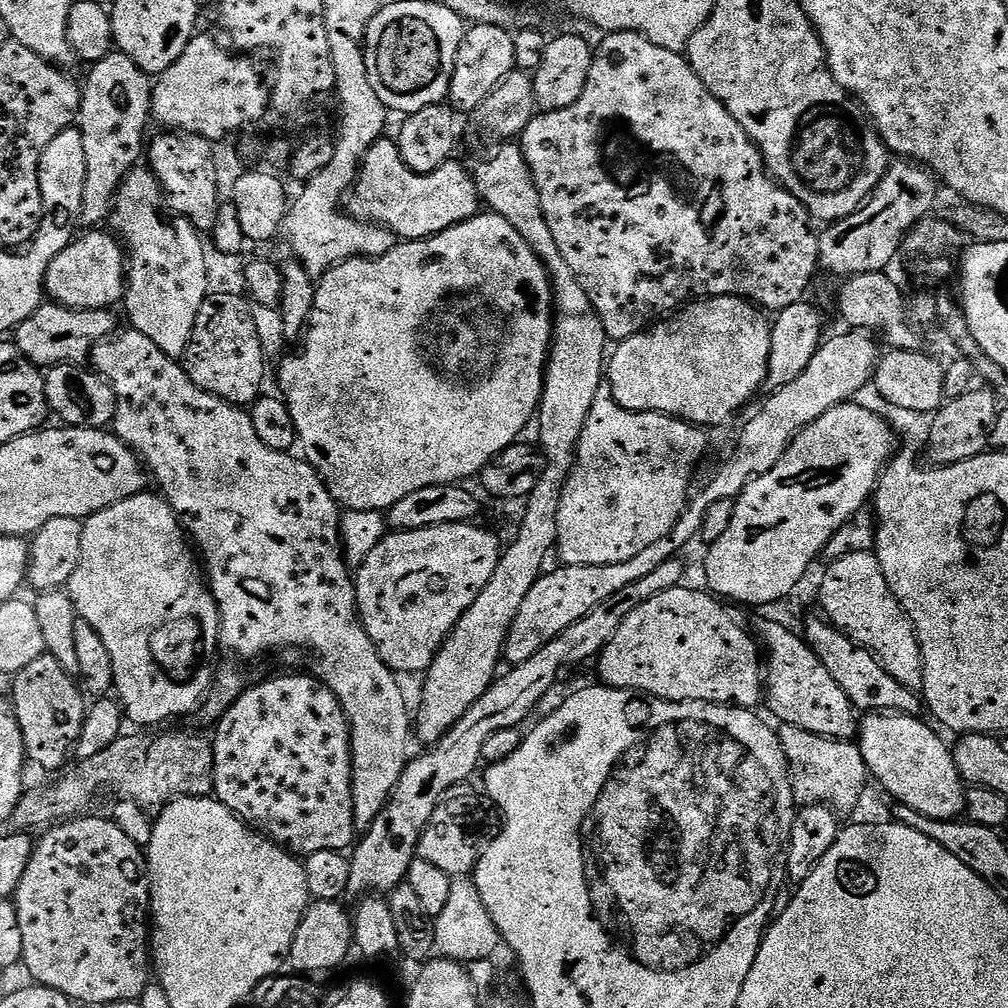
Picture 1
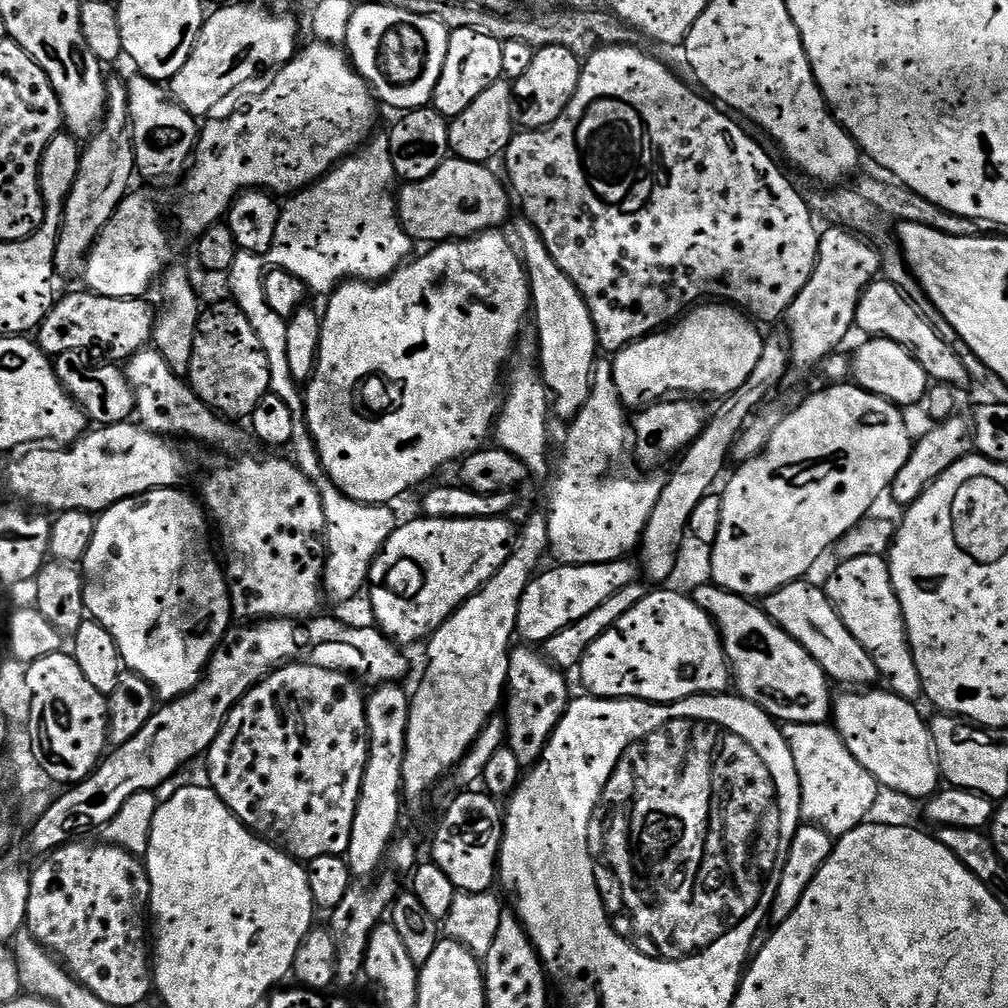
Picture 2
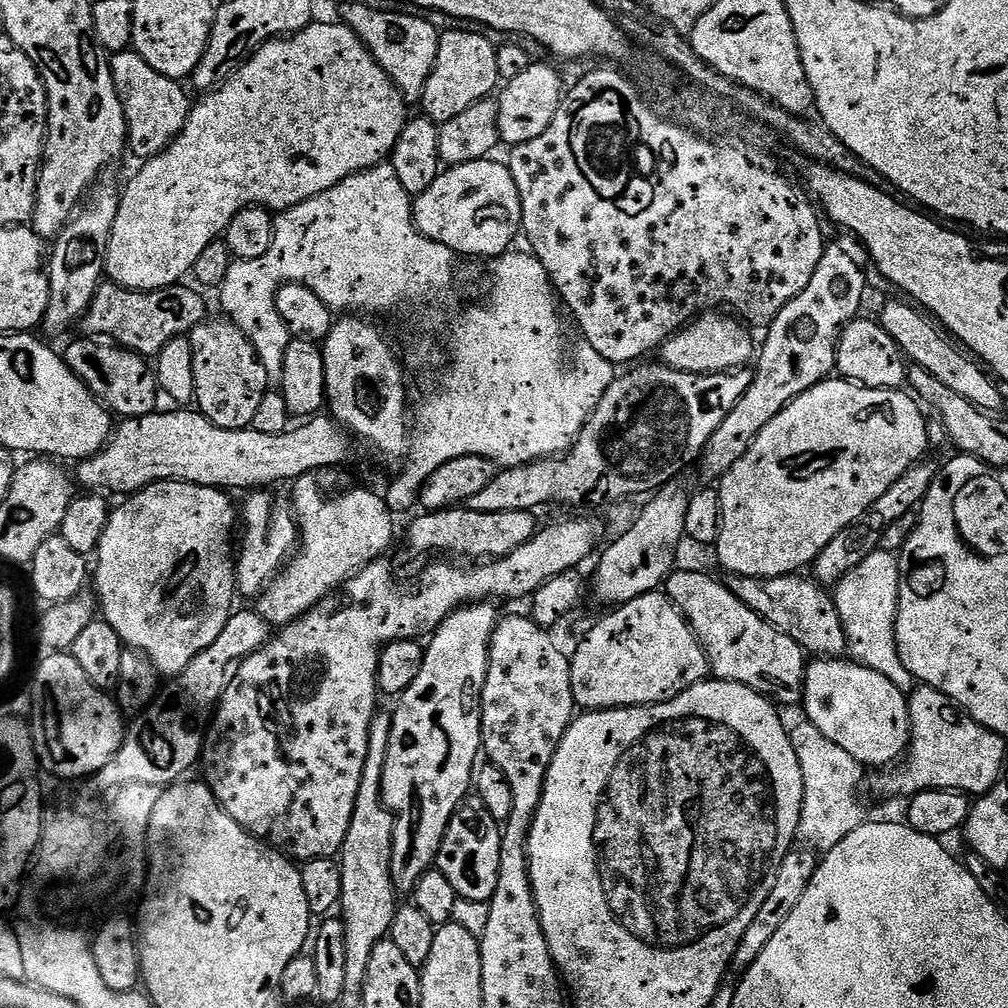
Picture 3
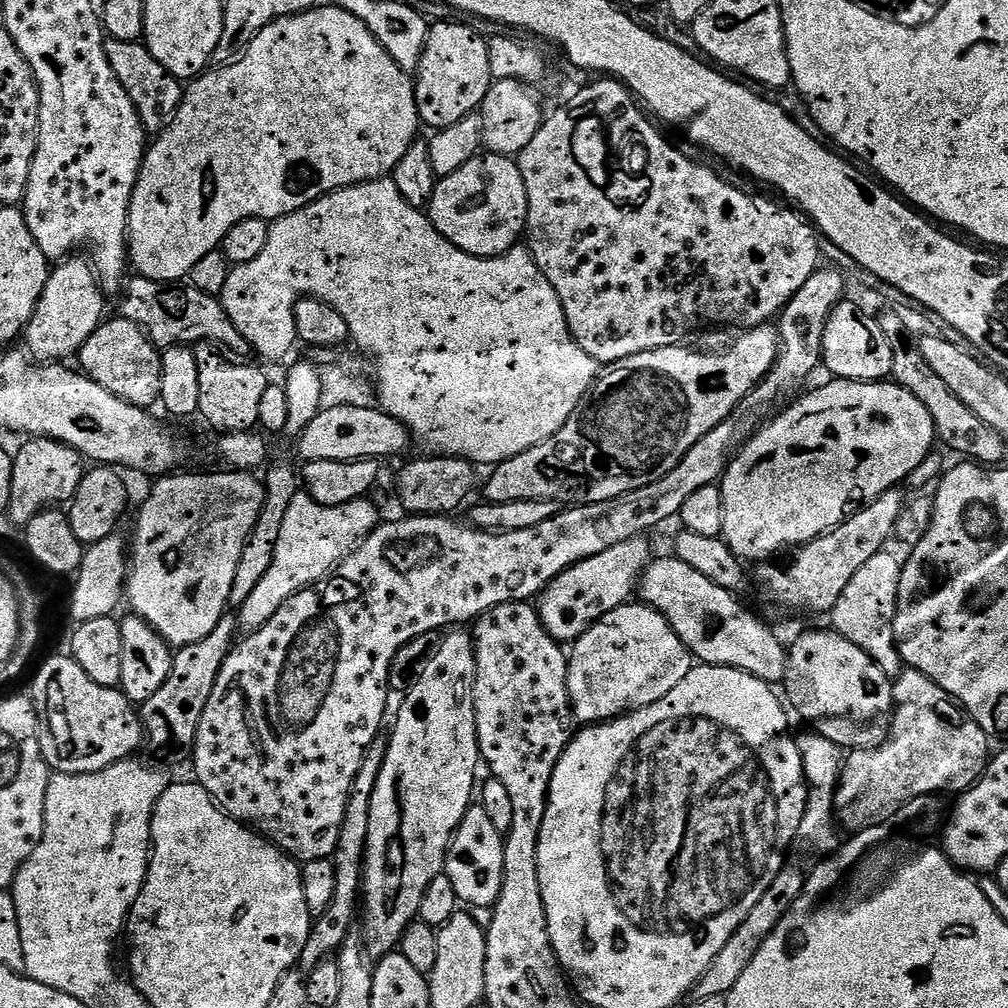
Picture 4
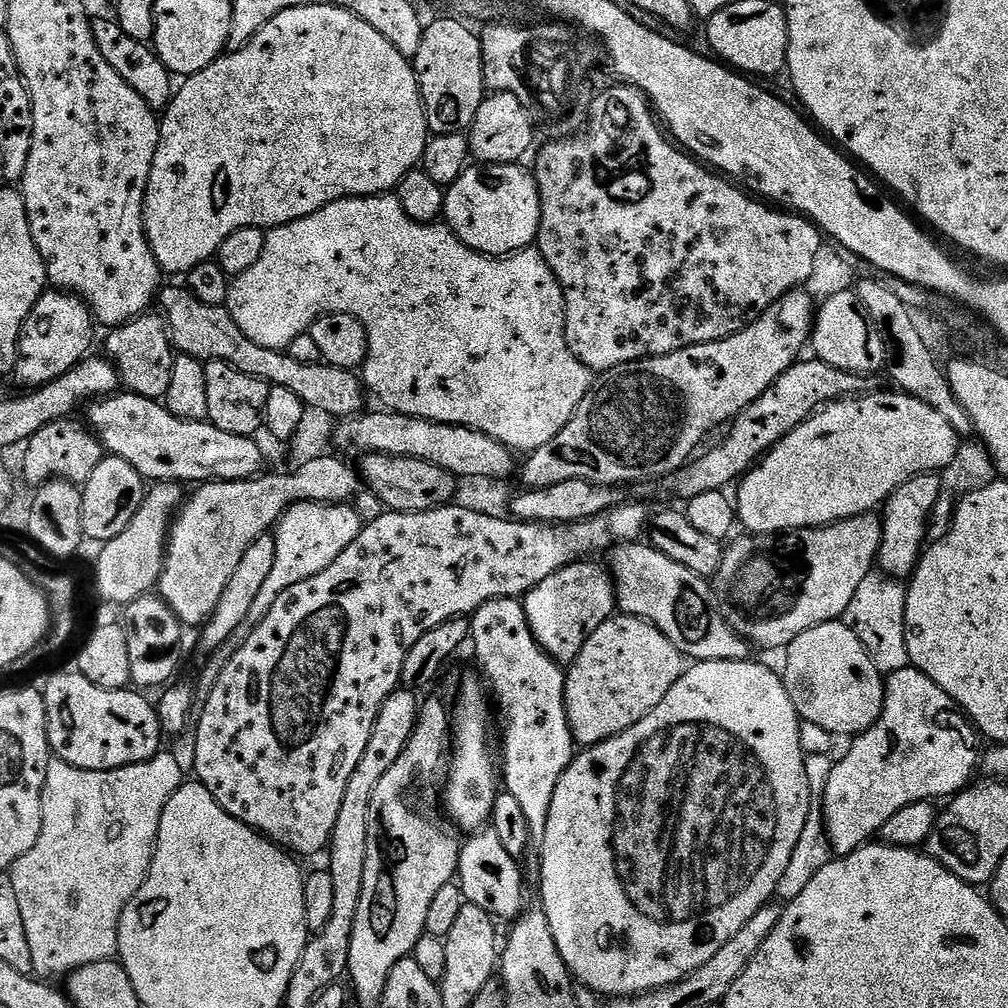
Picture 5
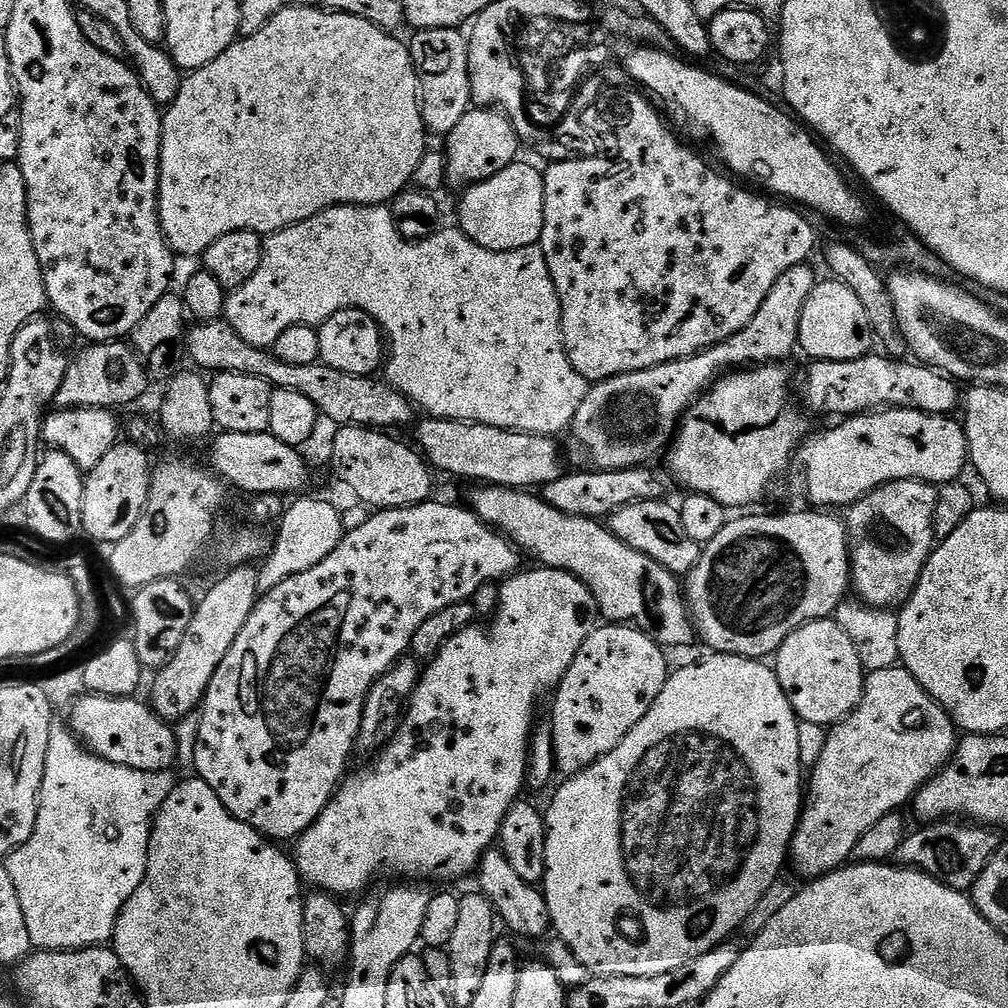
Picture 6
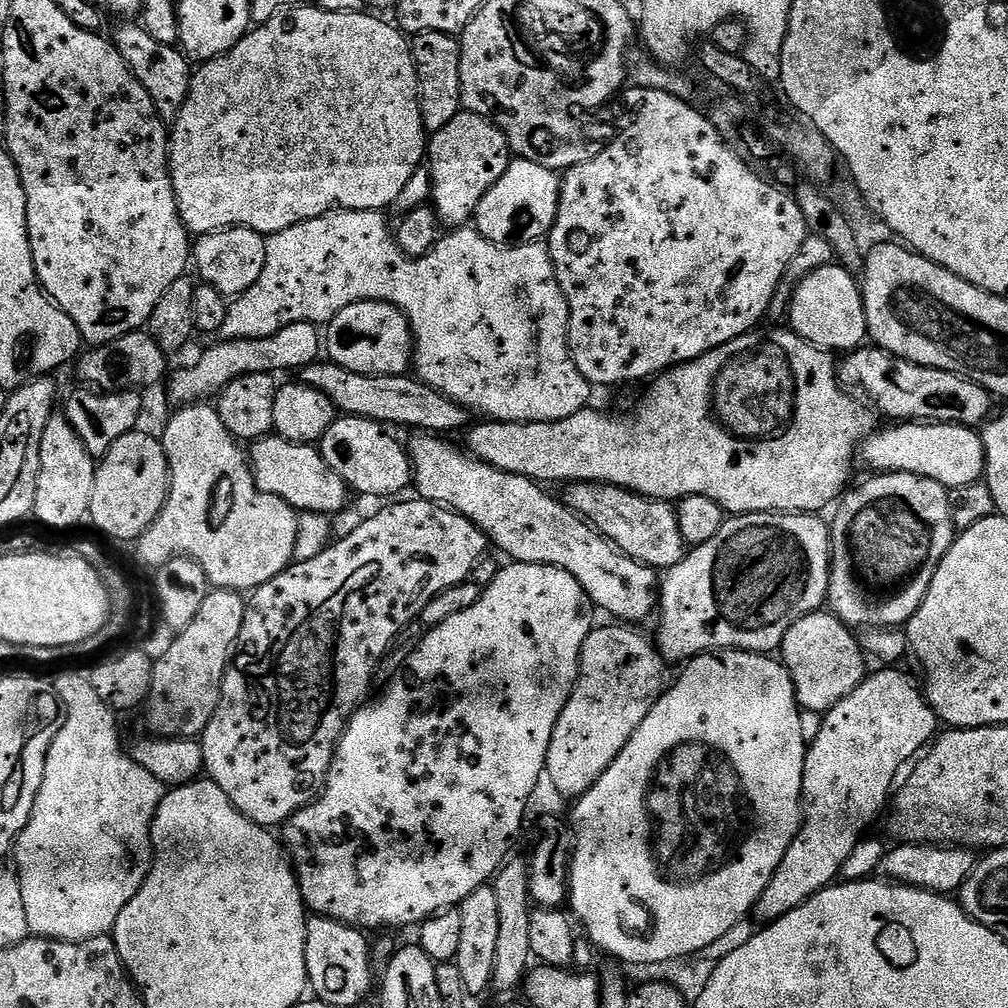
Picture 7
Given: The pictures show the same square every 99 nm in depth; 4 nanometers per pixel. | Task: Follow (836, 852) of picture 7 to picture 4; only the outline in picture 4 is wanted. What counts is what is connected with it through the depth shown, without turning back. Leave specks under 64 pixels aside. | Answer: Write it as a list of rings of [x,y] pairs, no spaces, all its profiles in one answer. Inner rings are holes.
[[[911,670],[901,671],[895,677],[892,686],[892,703],[894,711],[892,722],[887,729],[888,741],[877,748],[861,747],[853,751],[844,761],[844,769],[840,772],[840,784],[836,787],[836,807],[838,820],[849,828],[849,833],[864,832],[867,828],[878,828],[895,821],[898,810],[906,806],[914,798],[944,794],[947,788],[957,788],[963,794],[984,775],[988,768],[990,738],[974,722],[971,716],[955,703],[951,696],[942,690],[926,674]]]

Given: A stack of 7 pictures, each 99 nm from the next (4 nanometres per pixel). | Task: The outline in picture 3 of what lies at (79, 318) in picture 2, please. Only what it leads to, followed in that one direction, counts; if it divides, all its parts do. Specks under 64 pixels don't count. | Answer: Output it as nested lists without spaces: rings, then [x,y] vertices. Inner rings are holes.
[[[101,283],[94,294],[88,311],[82,317],[82,328],[92,338],[111,338],[121,348],[129,348],[145,358],[155,358],[172,340],[187,337],[204,323],[204,300],[195,292],[197,289],[184,288],[183,283],[172,284],[149,292],[123,288],[120,284]]]

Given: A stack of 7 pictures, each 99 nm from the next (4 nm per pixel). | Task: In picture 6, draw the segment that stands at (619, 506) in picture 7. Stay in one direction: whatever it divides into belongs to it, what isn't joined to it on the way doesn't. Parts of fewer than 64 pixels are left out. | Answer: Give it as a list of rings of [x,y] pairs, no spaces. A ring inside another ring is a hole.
[[[667,499],[639,500],[622,506],[610,517],[610,531],[618,539],[666,566],[671,572],[687,574],[700,561],[702,546],[694,538],[690,538],[690,534],[686,534],[679,507],[675,503],[668,503]]]

